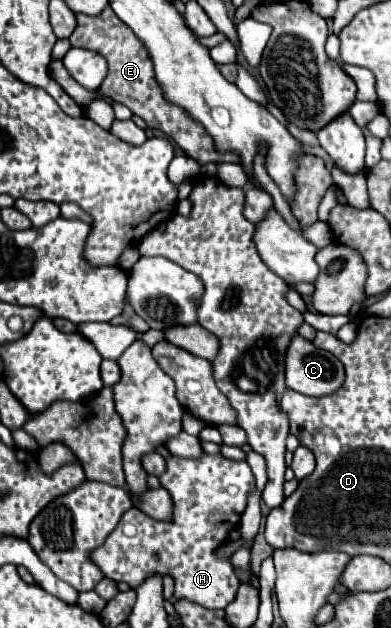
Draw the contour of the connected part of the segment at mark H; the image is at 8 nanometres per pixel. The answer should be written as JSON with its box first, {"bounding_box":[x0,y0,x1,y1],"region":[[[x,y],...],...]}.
{"bounding_box":[92,454,256,610],"region":[[[204,454],[202,460],[186,460],[186,458],[170,456],[166,458],[166,464],[168,468],[166,468],[166,474],[160,476],[160,482],[162,482],[162,488],[166,488],[174,496],[176,508],[174,508],[172,520],[168,524],[160,524],[158,520],[146,516],[142,510],[130,508],[130,512],[122,516],[114,532],[106,538],[106,542],[92,552],[92,560],[102,568],[106,578],[116,582],[126,582],[132,588],[136,588],[152,572],[158,572],[162,576],[170,574],[176,582],[172,602],[176,598],[188,598],[196,604],[202,604],[204,608],[214,608],[214,610],[226,608],[234,600],[240,582],[236,578],[232,564],[228,560],[216,558],[214,550],[226,544],[228,532],[238,526],[240,516],[248,506],[248,496],[254,494],[256,490],[254,474],[246,462],[234,462],[234,460],[226,460],[224,456],[210,456],[210,454]]]}

